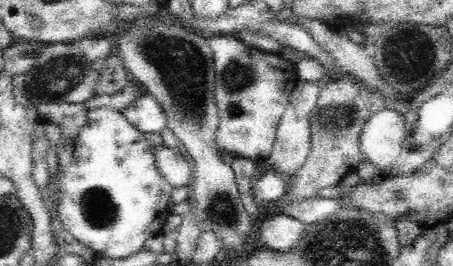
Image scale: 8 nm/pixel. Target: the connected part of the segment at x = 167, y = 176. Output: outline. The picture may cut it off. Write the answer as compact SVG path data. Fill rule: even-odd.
M168 146L155 149L155 164L162 178L174 189L184 187L194 179L193 164L188 157L176 154Z

